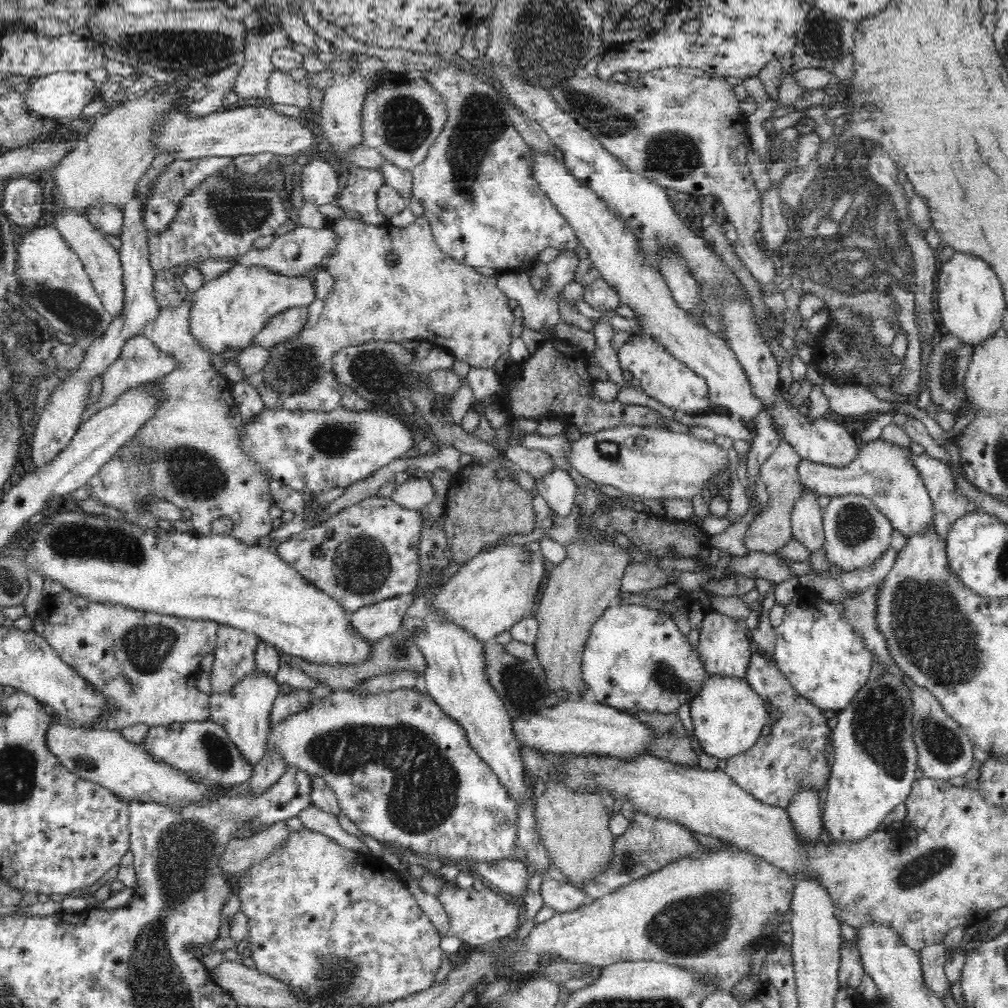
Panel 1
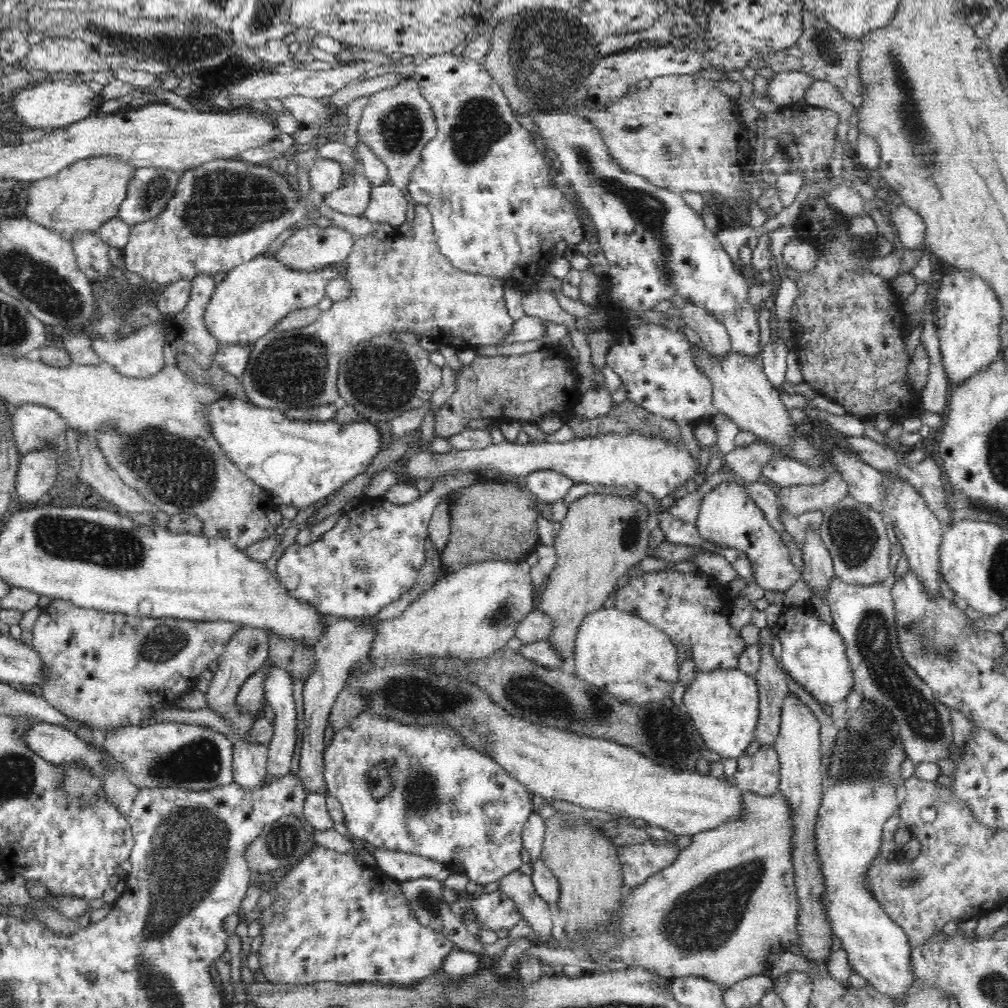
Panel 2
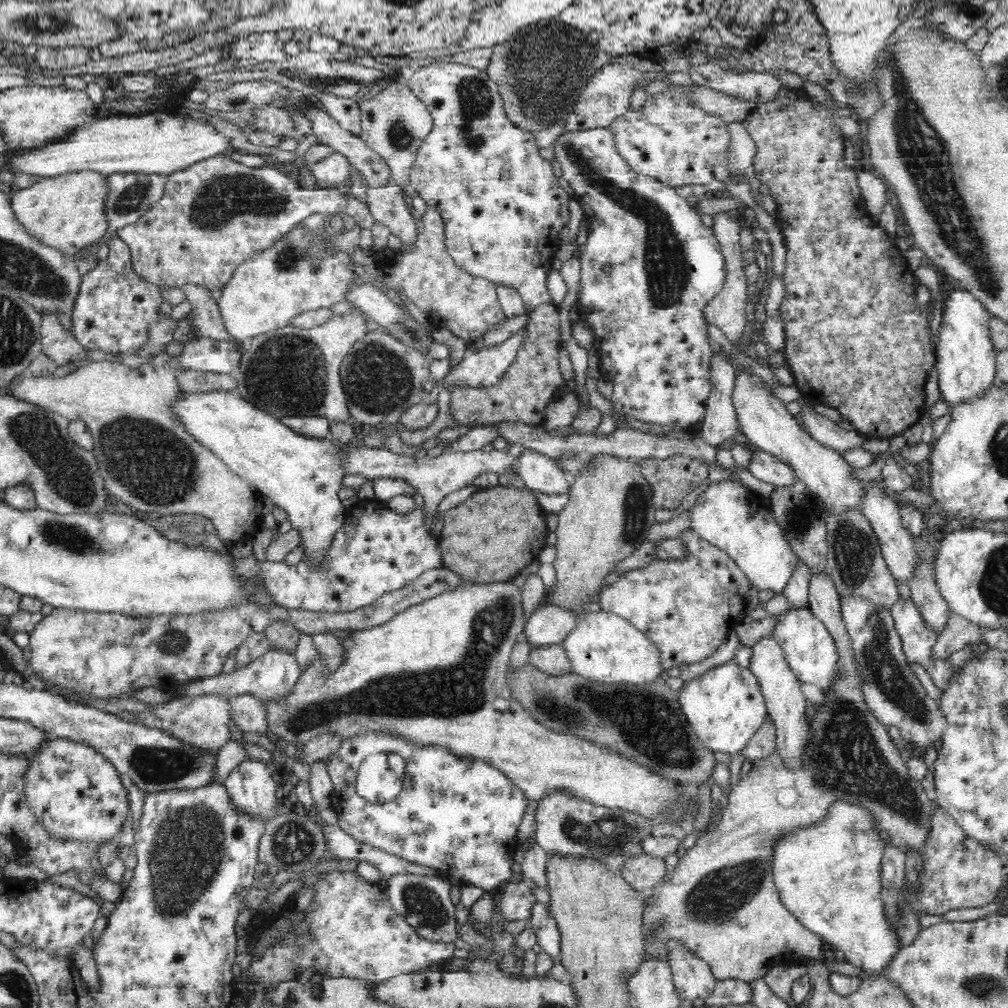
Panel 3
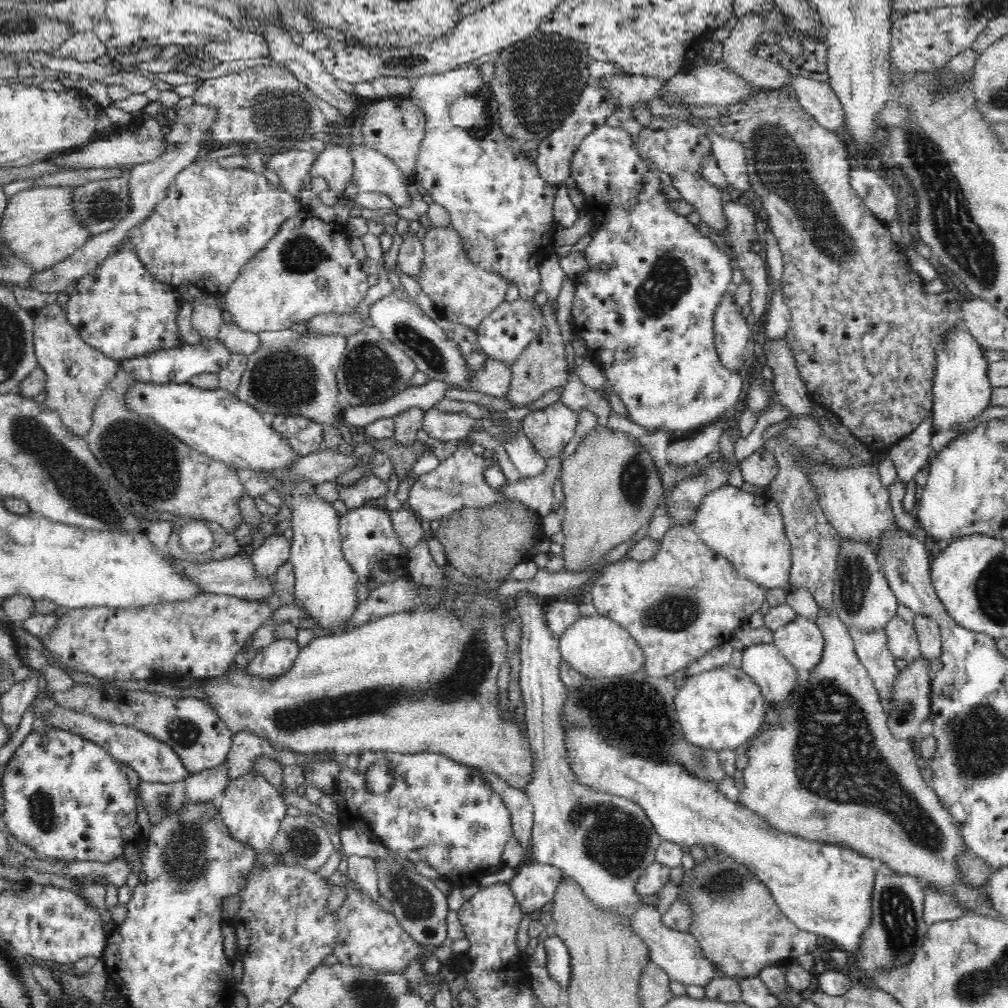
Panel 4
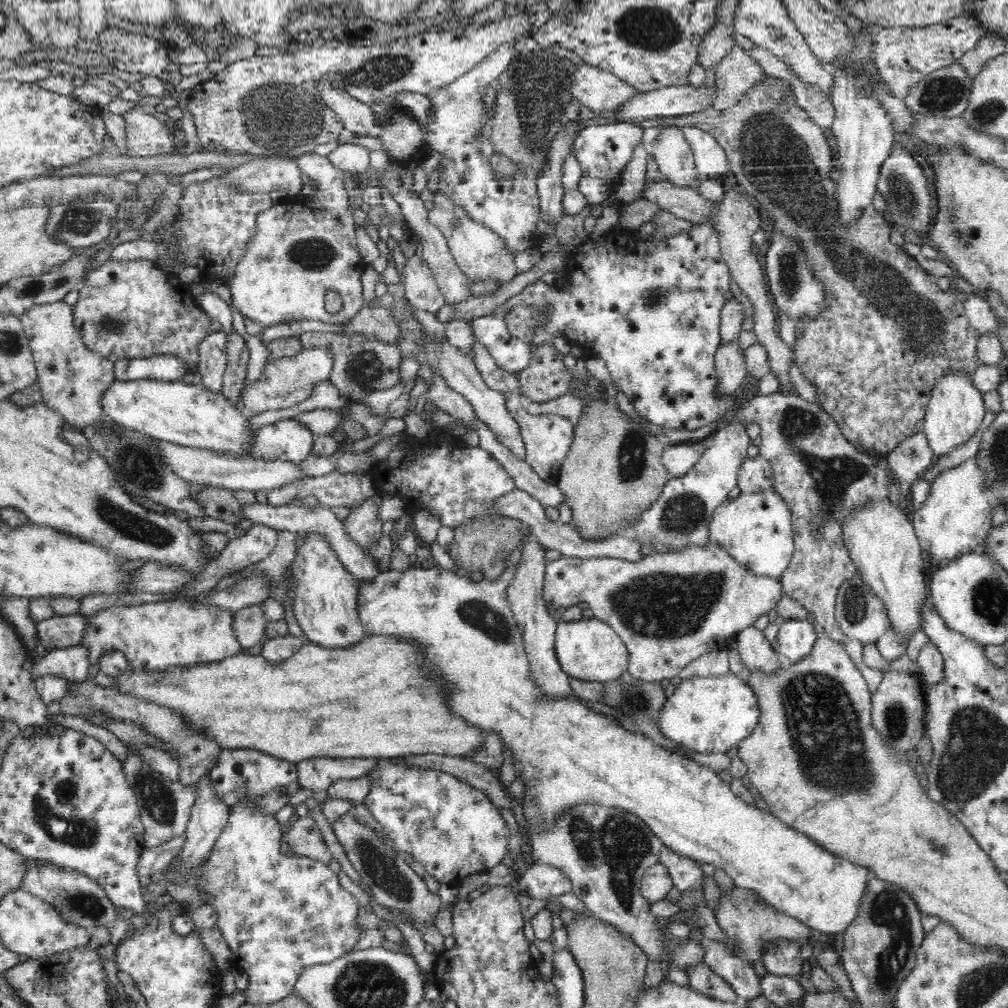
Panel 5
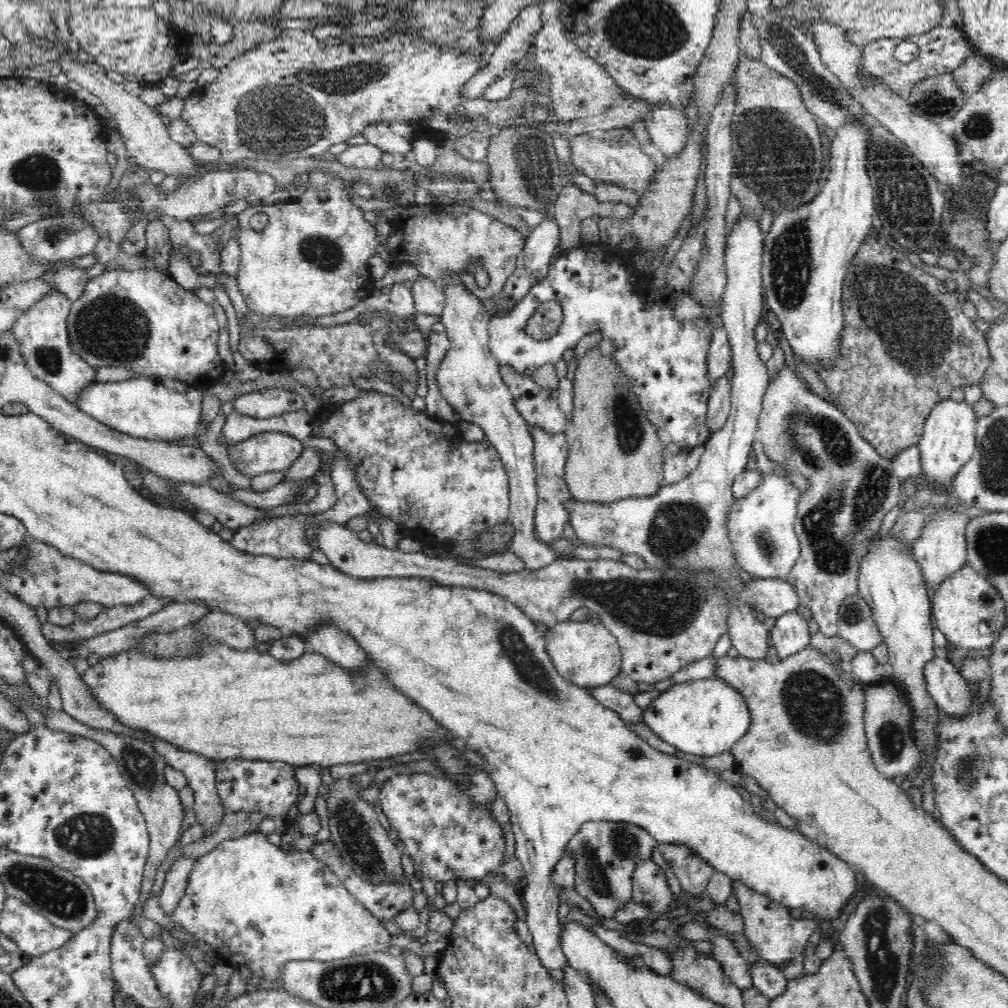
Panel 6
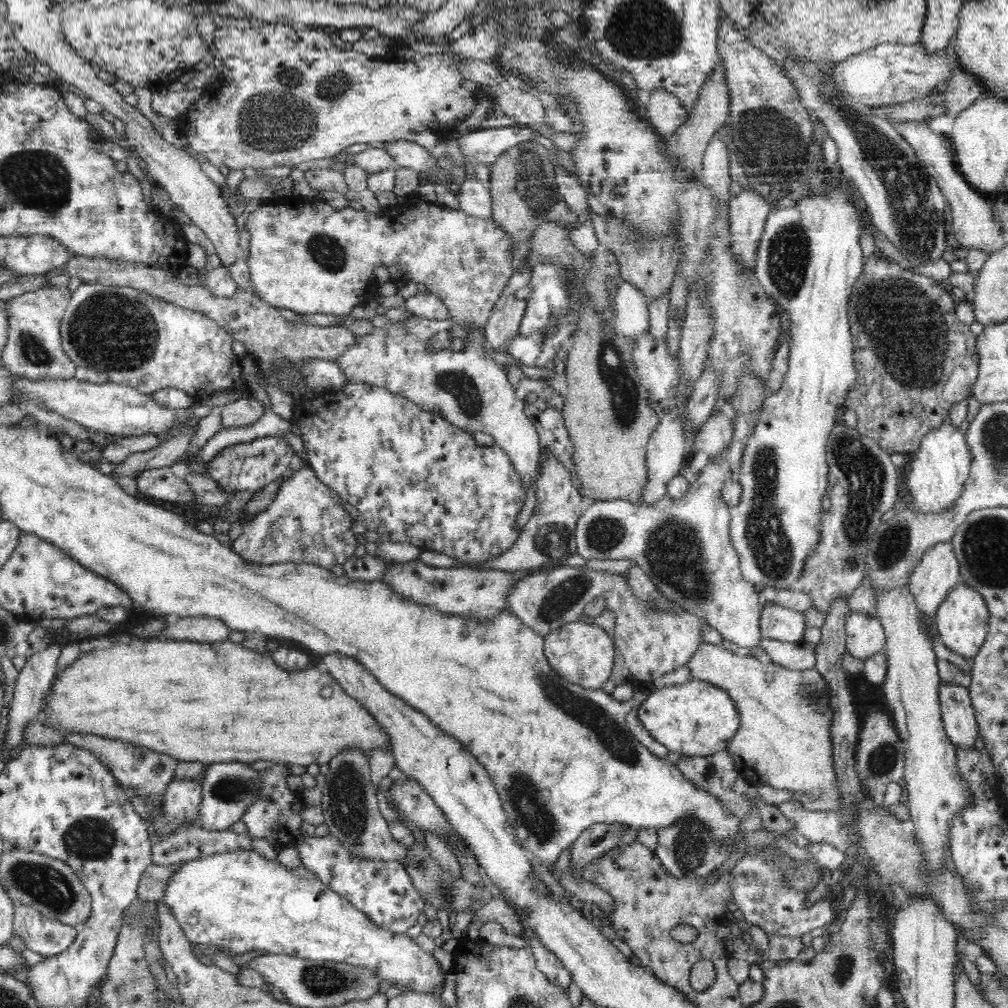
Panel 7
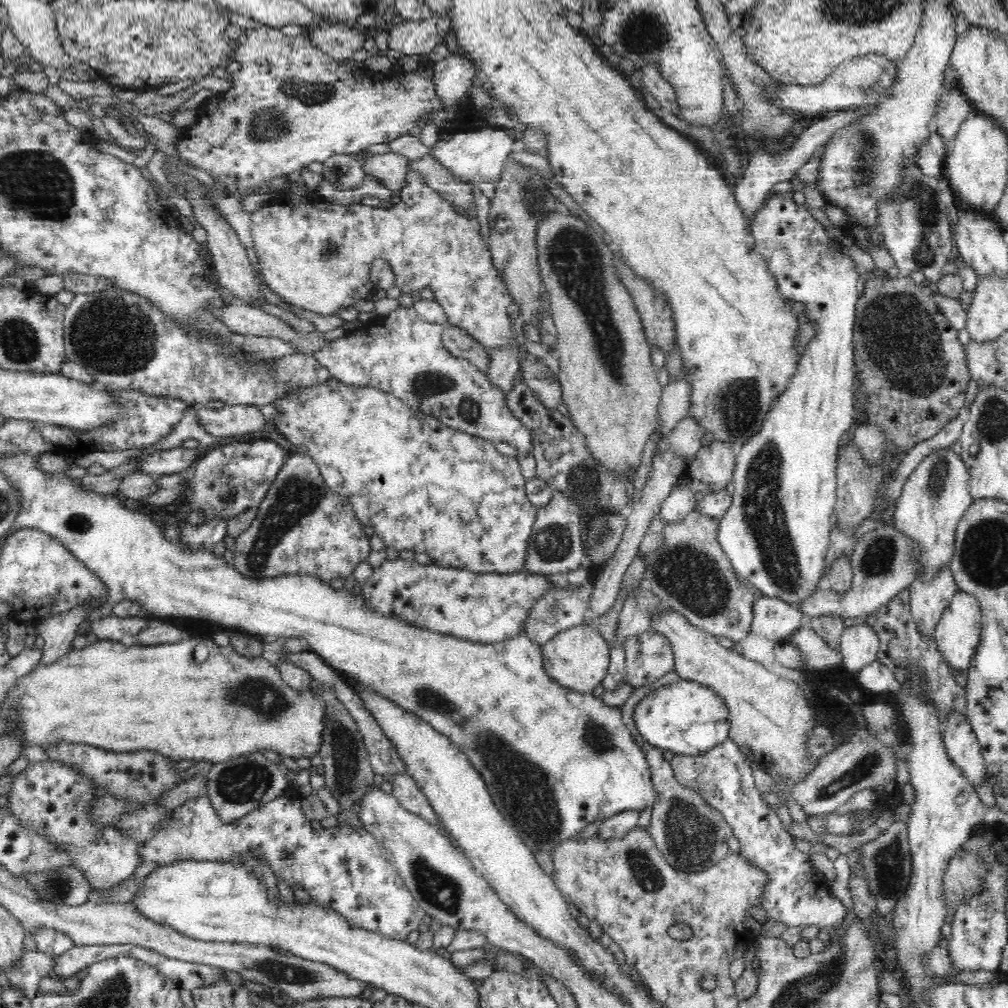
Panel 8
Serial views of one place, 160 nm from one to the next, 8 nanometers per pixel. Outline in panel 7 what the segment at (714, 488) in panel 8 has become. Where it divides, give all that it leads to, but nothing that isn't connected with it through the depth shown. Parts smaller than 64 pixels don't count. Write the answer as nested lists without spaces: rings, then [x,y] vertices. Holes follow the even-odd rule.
[[[729,409],[713,410],[699,428],[694,452],[704,452],[710,460],[730,442],[732,433],[733,417]]]

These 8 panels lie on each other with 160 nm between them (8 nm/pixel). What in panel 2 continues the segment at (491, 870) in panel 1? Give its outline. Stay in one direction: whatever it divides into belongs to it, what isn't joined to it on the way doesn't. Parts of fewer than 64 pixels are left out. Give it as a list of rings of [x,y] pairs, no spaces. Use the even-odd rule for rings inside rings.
[[[520,869],[513,870],[498,880],[498,890],[512,900],[532,926],[534,943],[546,945],[554,942],[550,907],[535,891],[531,876]]]

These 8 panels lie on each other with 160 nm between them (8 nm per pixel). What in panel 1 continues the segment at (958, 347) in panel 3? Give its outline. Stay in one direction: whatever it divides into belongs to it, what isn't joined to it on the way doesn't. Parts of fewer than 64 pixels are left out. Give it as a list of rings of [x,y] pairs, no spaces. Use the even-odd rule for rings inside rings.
[[[955,251],[950,260],[942,263],[936,286],[942,324],[948,332],[954,333],[954,335],[970,343],[970,345],[976,346],[981,340],[989,337],[991,333],[1001,327],[1002,315],[1007,308],[1004,289],[998,273],[982,257],[968,252]]]

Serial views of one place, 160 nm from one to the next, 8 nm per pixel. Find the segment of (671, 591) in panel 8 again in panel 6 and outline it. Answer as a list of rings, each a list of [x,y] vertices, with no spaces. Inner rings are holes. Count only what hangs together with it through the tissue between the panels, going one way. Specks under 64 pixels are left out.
[[[743,213],[740,214],[740,218],[733,226],[729,236],[725,240],[725,270],[727,275],[727,283],[725,286],[725,292],[723,294],[722,300],[722,314],[721,318],[724,321],[726,331],[728,331],[728,336],[730,337],[730,342],[732,343],[732,368],[733,368],[733,380],[732,380],[732,394],[730,396],[732,404],[731,411],[726,419],[726,422],[722,425],[722,428],[719,428],[716,432],[710,435],[710,438],[704,444],[704,452],[698,462],[698,466],[696,469],[691,471],[691,473],[682,480],[679,480],[675,483],[668,483],[667,486],[664,486],[660,489],[660,493],[656,494],[652,497],[640,497],[640,498],[625,498],[625,500],[620,500],[618,503],[614,505],[600,505],[597,503],[583,502],[578,500],[567,500],[564,502],[564,509],[566,509],[566,513],[568,513],[568,519],[570,519],[569,524],[573,527],[577,537],[579,540],[585,542],[585,544],[598,544],[599,546],[614,546],[618,547],[618,549],[624,551],[625,554],[638,554],[641,558],[644,558],[646,565],[649,565],[651,568],[658,569],[668,569],[671,565],[675,568],[682,569],[696,569],[698,572],[706,572],[710,569],[718,569],[719,572],[723,574],[726,580],[726,584],[732,582],[732,585],[738,584],[740,581],[740,572],[738,572],[736,560],[734,558],[734,553],[732,552],[732,547],[730,543],[730,539],[727,536],[727,520],[729,517],[729,513],[731,512],[731,508],[735,503],[733,498],[733,482],[734,478],[738,476],[745,468],[746,462],[748,462],[748,458],[750,458],[750,450],[754,449],[754,434],[756,434],[758,417],[761,411],[761,402],[762,397],[764,396],[766,387],[769,385],[769,376],[766,364],[762,364],[760,359],[758,358],[758,353],[756,352],[756,343],[757,340],[755,338],[755,328],[758,326],[759,321],[761,320],[762,314],[765,312],[764,305],[764,292],[763,292],[763,276],[761,273],[762,268],[762,255],[763,255],[763,242],[765,239],[765,235],[761,232],[760,225],[758,222],[753,222],[747,216],[743,216]],[[737,604],[730,614],[729,623],[728,634],[740,657],[750,660],[768,660],[770,634],[764,623],[750,608]]]

